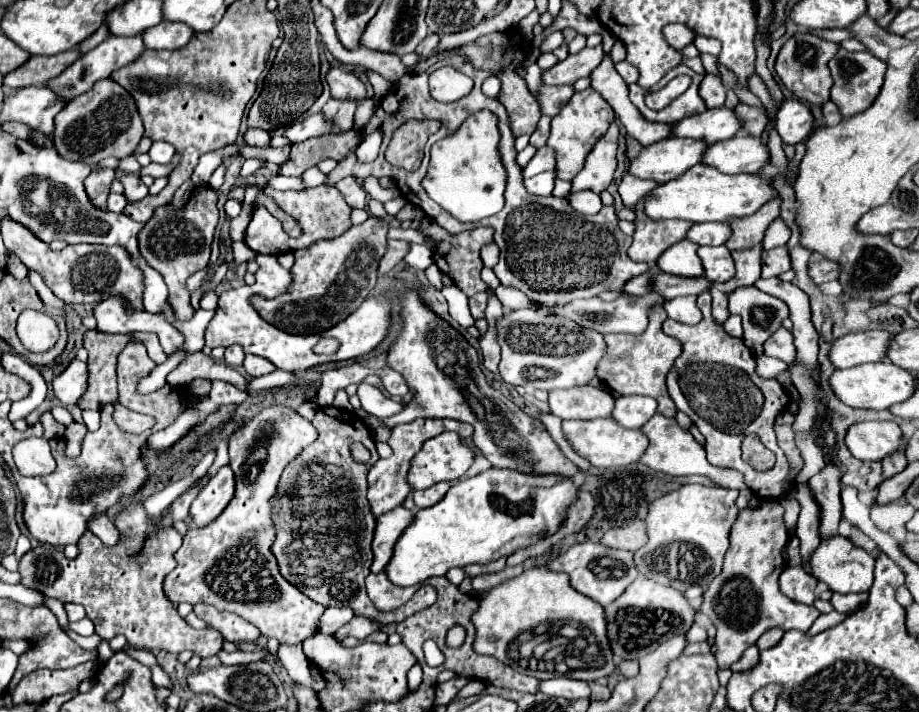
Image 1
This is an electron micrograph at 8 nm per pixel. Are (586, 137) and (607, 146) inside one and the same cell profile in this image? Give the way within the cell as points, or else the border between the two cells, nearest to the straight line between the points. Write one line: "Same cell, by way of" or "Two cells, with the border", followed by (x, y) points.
Two cells, with the border (572, 181), (583, 169), (587, 156), (593, 151), (597, 142), (608, 133), (610, 125), (615, 121)

